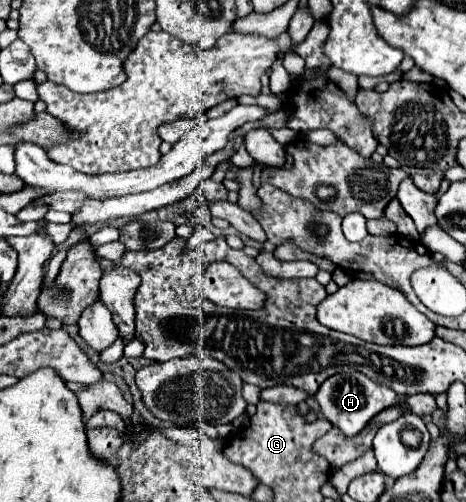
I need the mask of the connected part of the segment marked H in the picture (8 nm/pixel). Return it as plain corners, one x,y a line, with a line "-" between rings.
353,369
339,371
337,375
333,375
327,381
323,381
323,385
319,387
319,391
315,393
315,399
321,405
323,417
333,427
341,429
345,437
357,435
369,423
369,419
373,419
383,409
395,407
395,405
403,403
403,399
397,393
389,391
389,387
373,383
369,377
365,377
365,375
361,375
359,371
353,371

